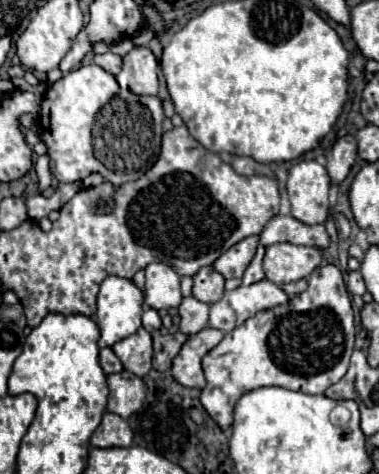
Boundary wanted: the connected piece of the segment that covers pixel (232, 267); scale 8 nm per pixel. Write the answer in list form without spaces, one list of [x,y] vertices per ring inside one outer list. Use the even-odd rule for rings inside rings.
[[[249,236],[241,242],[237,242],[233,248],[229,248],[225,254],[221,254],[213,268],[223,274],[225,278],[241,278],[247,264],[251,262],[253,254],[255,254],[255,248],[257,248],[257,242],[259,238],[257,236]]]

